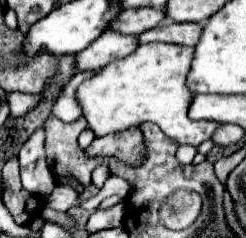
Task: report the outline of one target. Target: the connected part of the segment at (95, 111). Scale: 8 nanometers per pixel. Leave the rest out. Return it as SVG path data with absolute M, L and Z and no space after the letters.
M143 44L129 56L107 64L93 78L81 82L75 96L83 118L87 120L87 128L95 138L153 122L179 144L199 146L209 140L219 124L201 120L191 122L187 116L187 104L193 96L185 84L191 68L191 52L193 48L179 48L175 44Z

